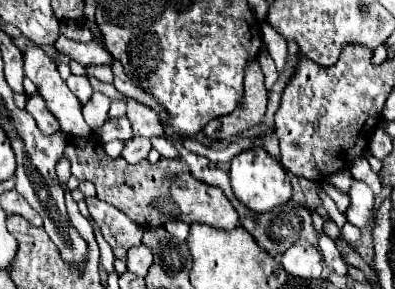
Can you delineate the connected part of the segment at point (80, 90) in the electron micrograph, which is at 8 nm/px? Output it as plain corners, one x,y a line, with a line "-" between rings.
69,76
67,86
79,98
81,104
85,104
93,94
93,88
91,88
91,84
89,84
89,80
85,76

